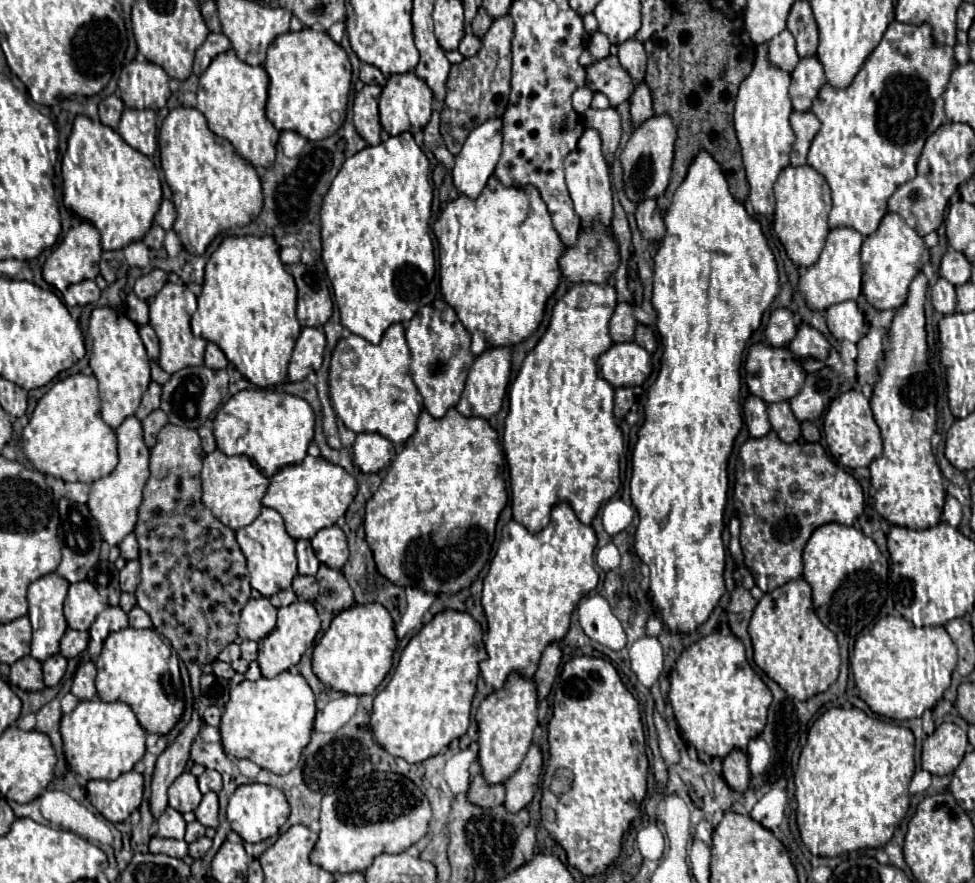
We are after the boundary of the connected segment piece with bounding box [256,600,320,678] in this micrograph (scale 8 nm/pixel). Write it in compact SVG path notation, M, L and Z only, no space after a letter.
M298 600L290 606L284 606L278 610L278 622L274 626L274 630L260 642L260 650L258 650L258 666L262 676L272 678L284 670L290 670L292 666L298 664L300 656L304 654L304 650L308 646L312 646L316 634L320 630L320 618L314 610L314 606L310 602Z

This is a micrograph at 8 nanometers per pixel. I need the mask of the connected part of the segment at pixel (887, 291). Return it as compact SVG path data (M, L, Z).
M888 212L878 230L866 238L866 246L862 244L862 294L866 296L868 304L872 304L876 310L900 308L906 302L912 278L924 266L924 250L924 240L910 226L906 226L898 214Z

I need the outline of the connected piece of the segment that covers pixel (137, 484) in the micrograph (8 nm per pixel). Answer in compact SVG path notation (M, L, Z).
M136 416L126 418L120 428L116 430L118 436L118 456L120 462L114 468L112 474L106 478L100 478L92 484L90 488L90 498L88 498L88 508L94 520L98 522L98 532L102 540L106 540L110 546L118 546L126 534L130 534L136 526L136 512L142 502L142 488L148 480L148 448L142 440L142 424Z

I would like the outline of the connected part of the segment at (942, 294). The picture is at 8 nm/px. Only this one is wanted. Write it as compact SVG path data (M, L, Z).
M938 278L938 282L930 290L930 296L932 296L932 306L936 308L936 312L940 312L940 314L954 314L956 292L954 292L954 286L948 280Z

